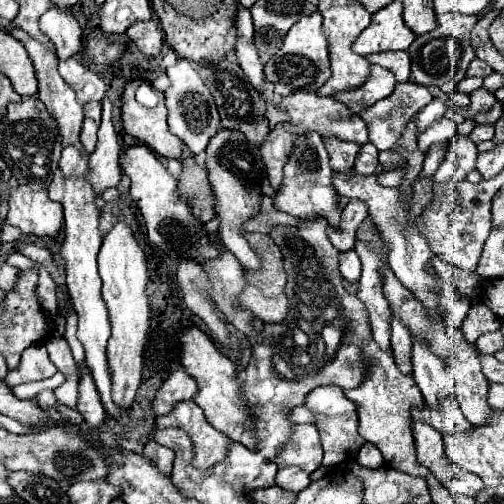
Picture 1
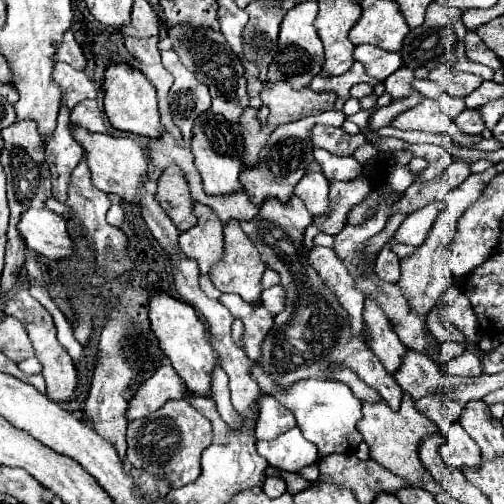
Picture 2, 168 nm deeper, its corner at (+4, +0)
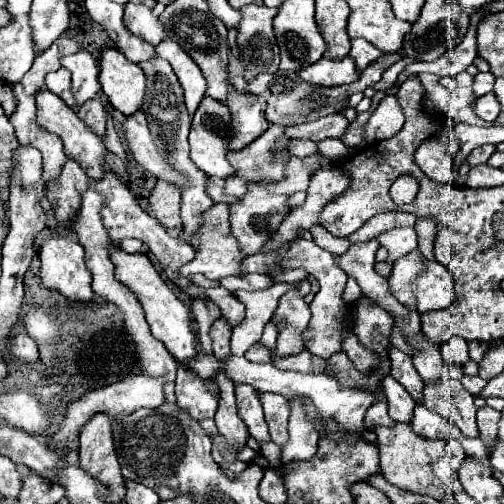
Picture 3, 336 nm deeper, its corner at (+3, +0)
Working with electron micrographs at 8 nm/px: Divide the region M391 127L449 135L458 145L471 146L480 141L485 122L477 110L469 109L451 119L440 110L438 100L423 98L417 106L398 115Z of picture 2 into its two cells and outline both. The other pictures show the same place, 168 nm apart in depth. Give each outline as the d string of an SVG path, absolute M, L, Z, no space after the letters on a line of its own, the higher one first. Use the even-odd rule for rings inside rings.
M423 98L417 106L402 112L393 120L391 127L449 135L458 145L463 146L471 146L480 141L480 137L465 136L460 132L455 119L451 119L440 110L438 100L430 98Z
M465 109L455 117L455 123L465 136L482 137L485 122L482 121L481 114L478 114L477 110Z

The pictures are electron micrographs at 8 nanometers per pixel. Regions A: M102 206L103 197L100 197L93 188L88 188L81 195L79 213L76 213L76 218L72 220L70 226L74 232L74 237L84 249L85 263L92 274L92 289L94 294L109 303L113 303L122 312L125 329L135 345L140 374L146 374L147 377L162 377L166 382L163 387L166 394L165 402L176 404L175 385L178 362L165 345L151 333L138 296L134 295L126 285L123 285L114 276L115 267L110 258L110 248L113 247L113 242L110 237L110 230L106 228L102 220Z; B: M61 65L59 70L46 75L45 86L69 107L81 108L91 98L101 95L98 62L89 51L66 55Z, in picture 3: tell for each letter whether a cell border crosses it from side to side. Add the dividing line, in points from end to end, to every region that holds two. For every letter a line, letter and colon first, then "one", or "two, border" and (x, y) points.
A: one
B: two, border (62, 66), (71, 73), (70, 90), (77, 107)

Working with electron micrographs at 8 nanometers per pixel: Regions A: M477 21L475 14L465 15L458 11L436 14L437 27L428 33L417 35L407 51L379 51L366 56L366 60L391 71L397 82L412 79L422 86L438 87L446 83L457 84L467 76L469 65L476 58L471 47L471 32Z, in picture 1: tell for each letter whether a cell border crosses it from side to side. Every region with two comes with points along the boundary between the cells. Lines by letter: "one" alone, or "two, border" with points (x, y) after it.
A: two, border (407, 51), (410, 62), (410, 76), (412, 78)

